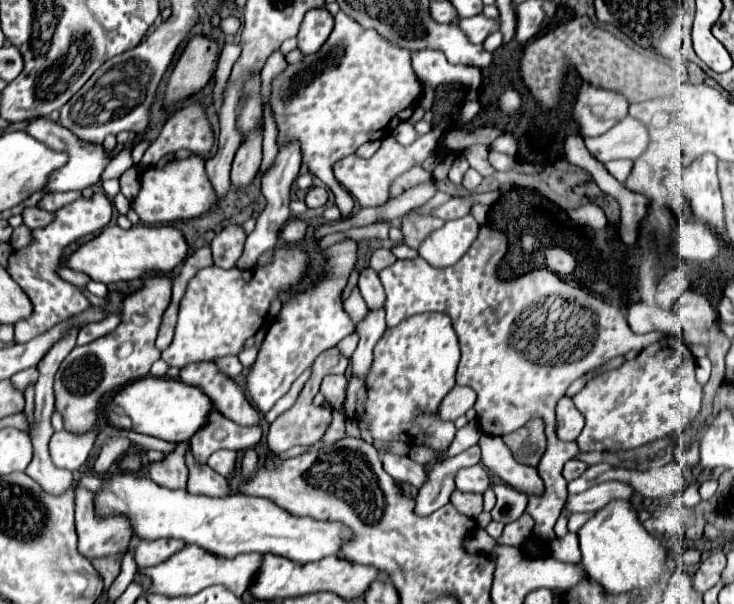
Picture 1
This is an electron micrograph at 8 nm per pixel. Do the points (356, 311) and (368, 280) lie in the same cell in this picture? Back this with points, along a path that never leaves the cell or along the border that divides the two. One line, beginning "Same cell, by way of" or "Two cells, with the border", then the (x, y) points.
Two cells, with the border (358, 286), (360, 293), (362, 294), (362, 297), (364, 298), (364, 301), (366, 302), (366, 305), (369, 308)

